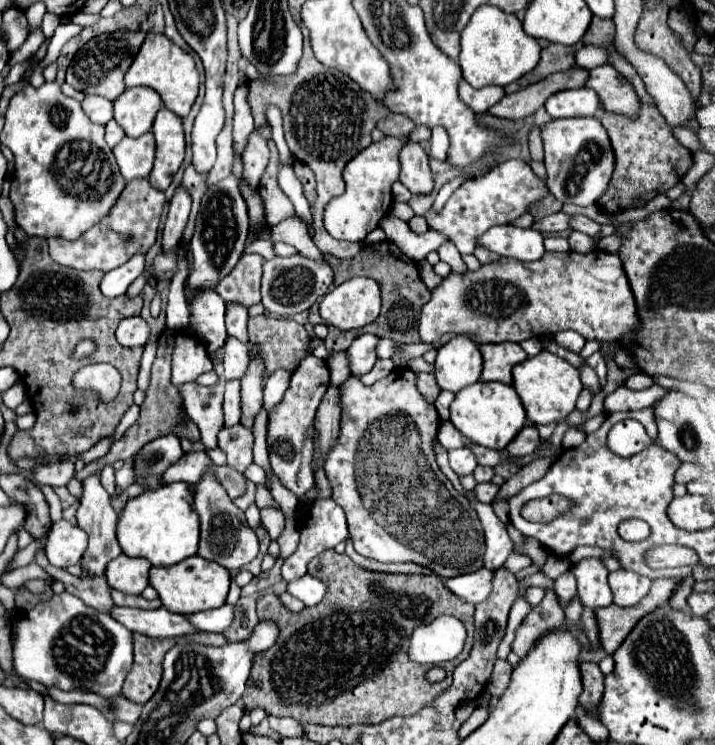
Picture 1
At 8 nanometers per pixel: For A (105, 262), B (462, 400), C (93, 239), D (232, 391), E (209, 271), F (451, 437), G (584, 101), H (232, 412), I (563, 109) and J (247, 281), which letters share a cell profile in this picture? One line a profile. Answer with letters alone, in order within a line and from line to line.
A C
B
D H
E
F
G I
J

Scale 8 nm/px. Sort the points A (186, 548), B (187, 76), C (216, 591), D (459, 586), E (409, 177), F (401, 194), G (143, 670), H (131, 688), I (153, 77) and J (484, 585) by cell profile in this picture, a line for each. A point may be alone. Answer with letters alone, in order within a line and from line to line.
A
B I
C
D J
E
F
G H

